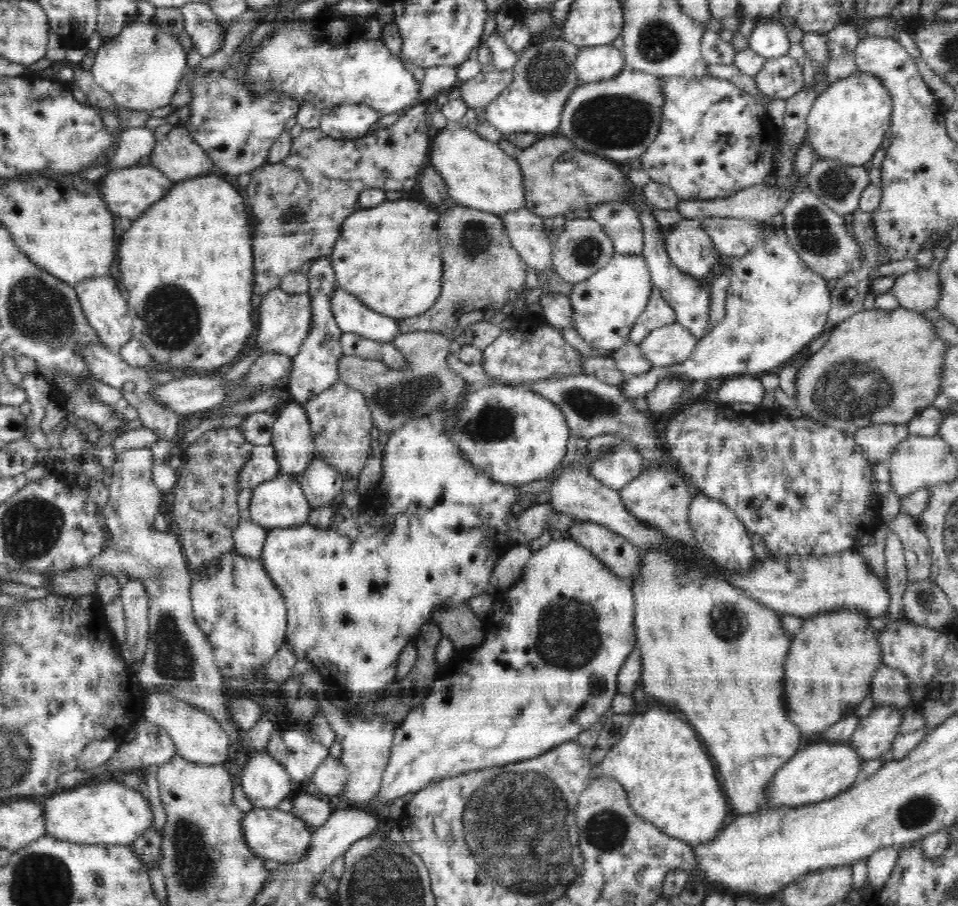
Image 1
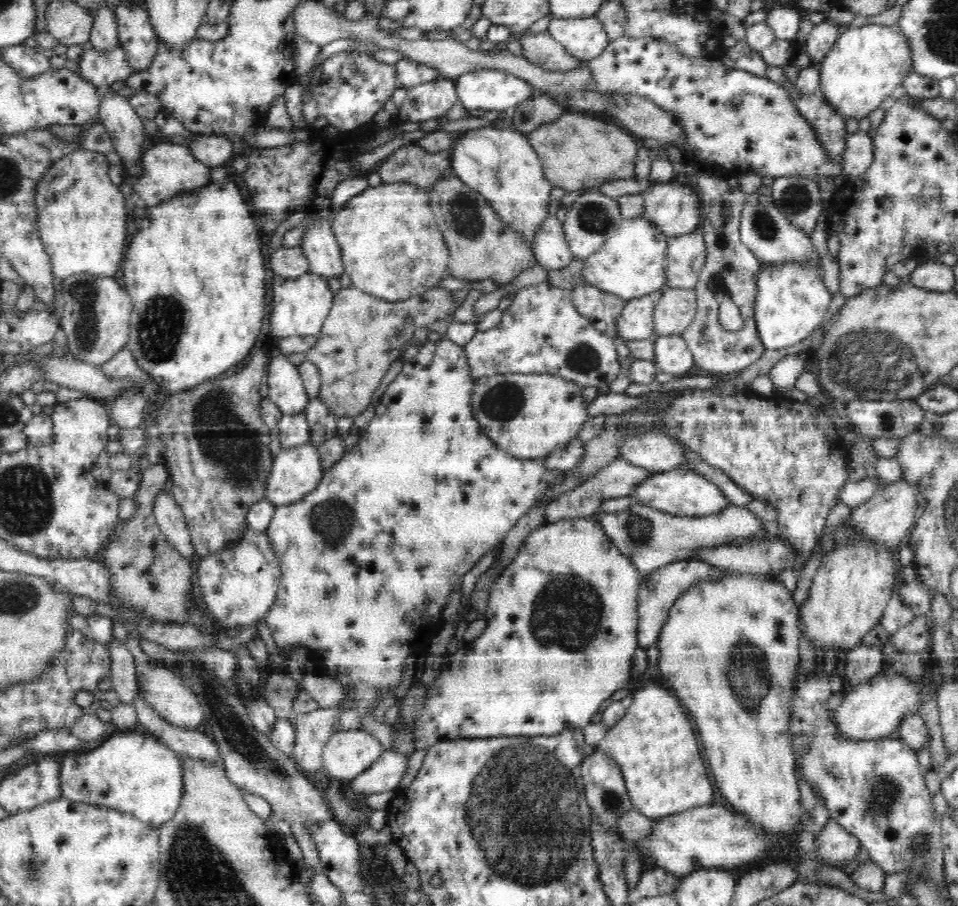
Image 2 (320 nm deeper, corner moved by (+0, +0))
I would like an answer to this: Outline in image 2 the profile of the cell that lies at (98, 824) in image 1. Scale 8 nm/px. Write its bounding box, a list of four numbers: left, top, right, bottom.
[60,731,184,827]

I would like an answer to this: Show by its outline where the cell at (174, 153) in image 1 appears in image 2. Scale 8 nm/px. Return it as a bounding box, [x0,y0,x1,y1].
[186,135,234,167]

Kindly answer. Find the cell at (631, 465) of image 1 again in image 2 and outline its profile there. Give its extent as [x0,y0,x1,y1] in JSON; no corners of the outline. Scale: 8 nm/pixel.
[618,431,688,473]

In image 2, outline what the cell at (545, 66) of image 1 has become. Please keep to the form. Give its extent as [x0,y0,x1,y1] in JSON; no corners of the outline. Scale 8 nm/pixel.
[455,69,536,111]

